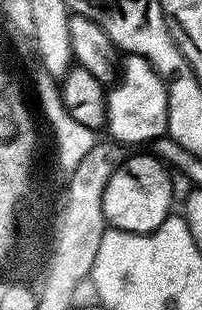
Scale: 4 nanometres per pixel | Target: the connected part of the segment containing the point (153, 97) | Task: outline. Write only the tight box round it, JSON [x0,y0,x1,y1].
[106,54,168,148]

